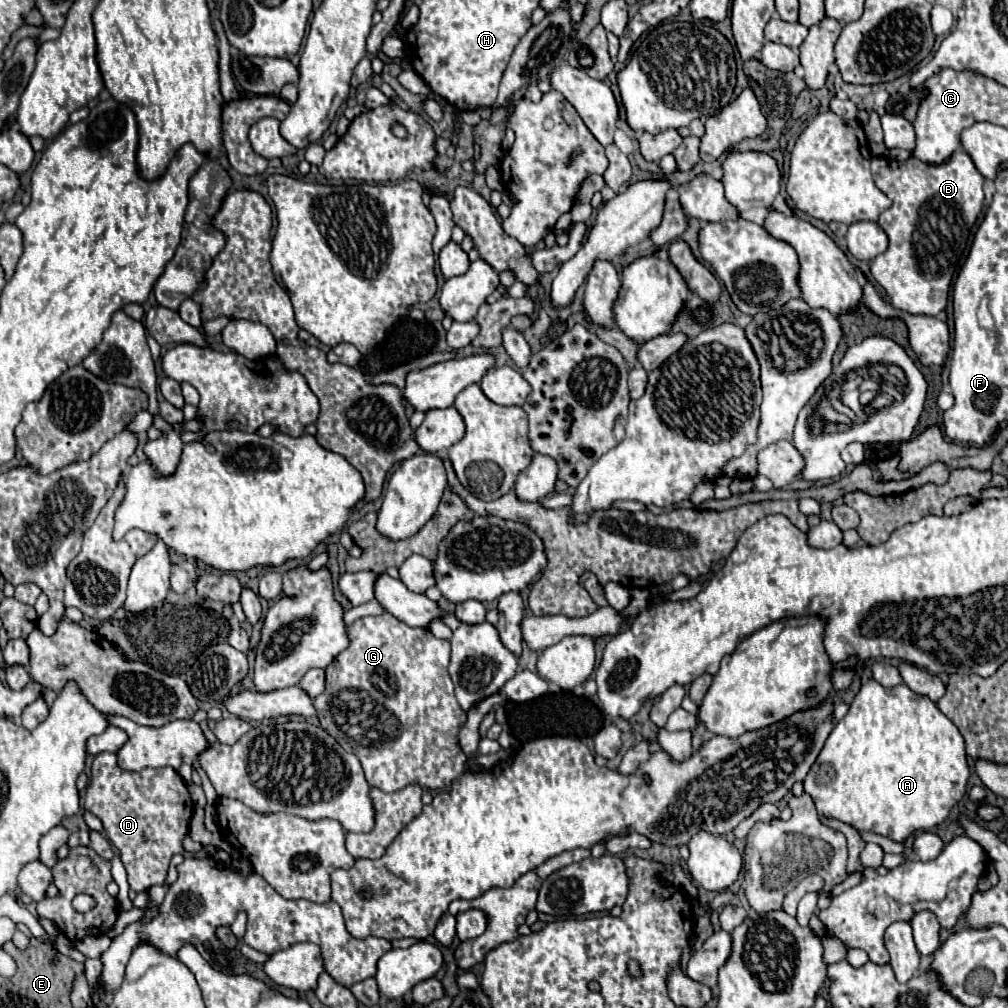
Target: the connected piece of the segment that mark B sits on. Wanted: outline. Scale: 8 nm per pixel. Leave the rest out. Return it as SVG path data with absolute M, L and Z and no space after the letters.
M956 149L942 165L924 165L914 157L910 157L906 163L898 163L892 157L874 157L870 165L876 187L892 199L892 207L878 219L878 225L888 235L888 249L870 261L870 273L886 291L892 307L910 315L938 315L946 309L952 277L958 273L966 257L964 243L970 243L972 227L982 213L984 177L978 173L964 149Z

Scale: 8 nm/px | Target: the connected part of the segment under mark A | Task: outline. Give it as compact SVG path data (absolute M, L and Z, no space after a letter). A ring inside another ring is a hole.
M870 679L854 695L846 717L834 725L804 779L804 791L814 799L818 815L840 819L858 831L874 831L892 841L904 841L916 831L940 825L964 797L968 777L964 737L934 701L926 695L916 695L906 685L886 689Z

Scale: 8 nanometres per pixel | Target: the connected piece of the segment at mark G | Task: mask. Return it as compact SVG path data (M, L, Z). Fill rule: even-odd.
M388 613L354 621L348 625L348 639L348 649L326 667L326 691L314 699L320 725L344 751L352 751L360 759L368 783L386 793L412 783L426 789L450 787L466 771L466 755L458 743L458 731L466 721L466 713L456 701L454 685L446 671L450 641L436 639L428 629L408 627Z

